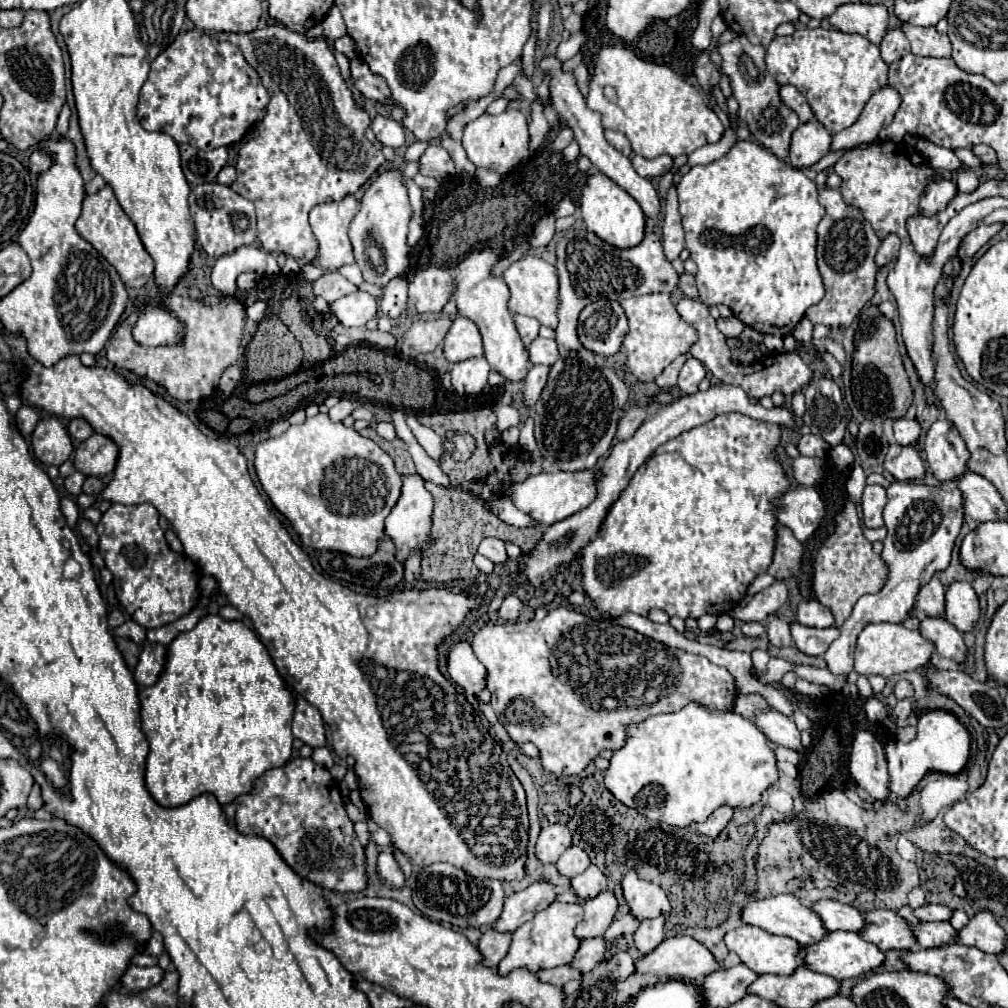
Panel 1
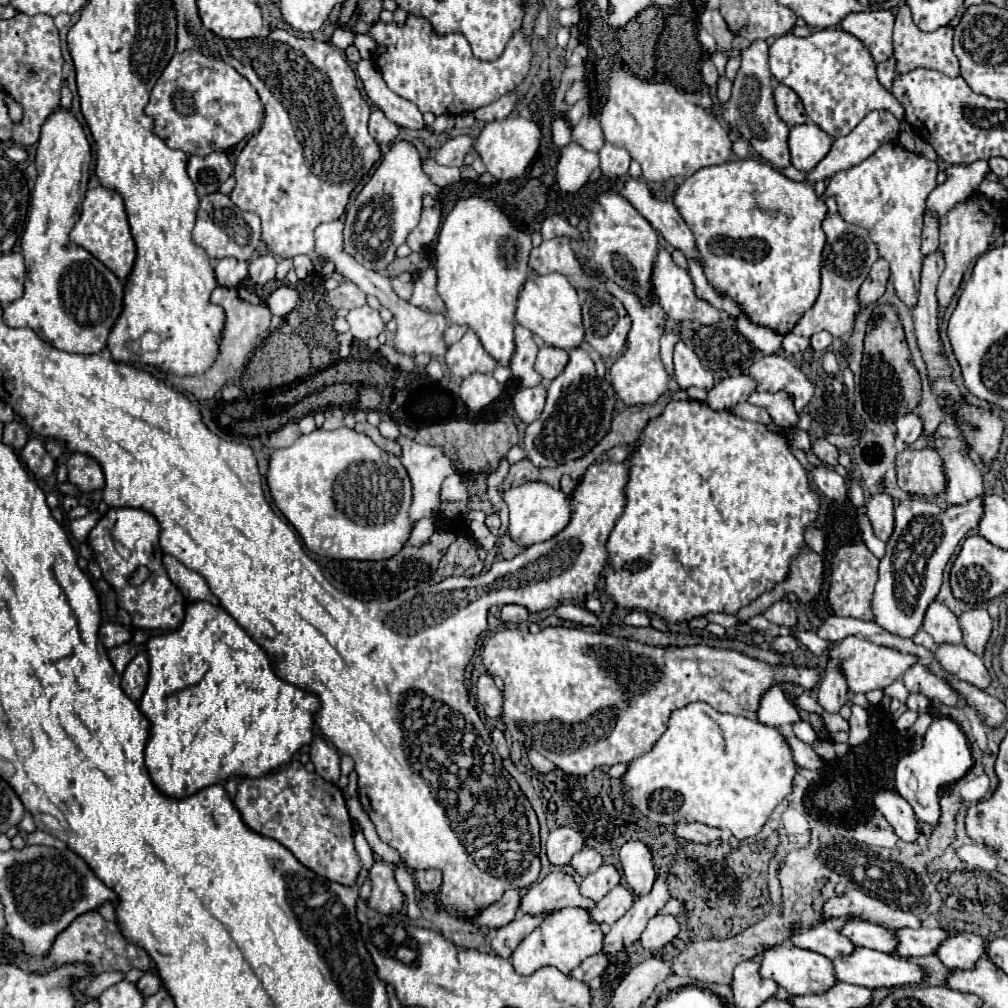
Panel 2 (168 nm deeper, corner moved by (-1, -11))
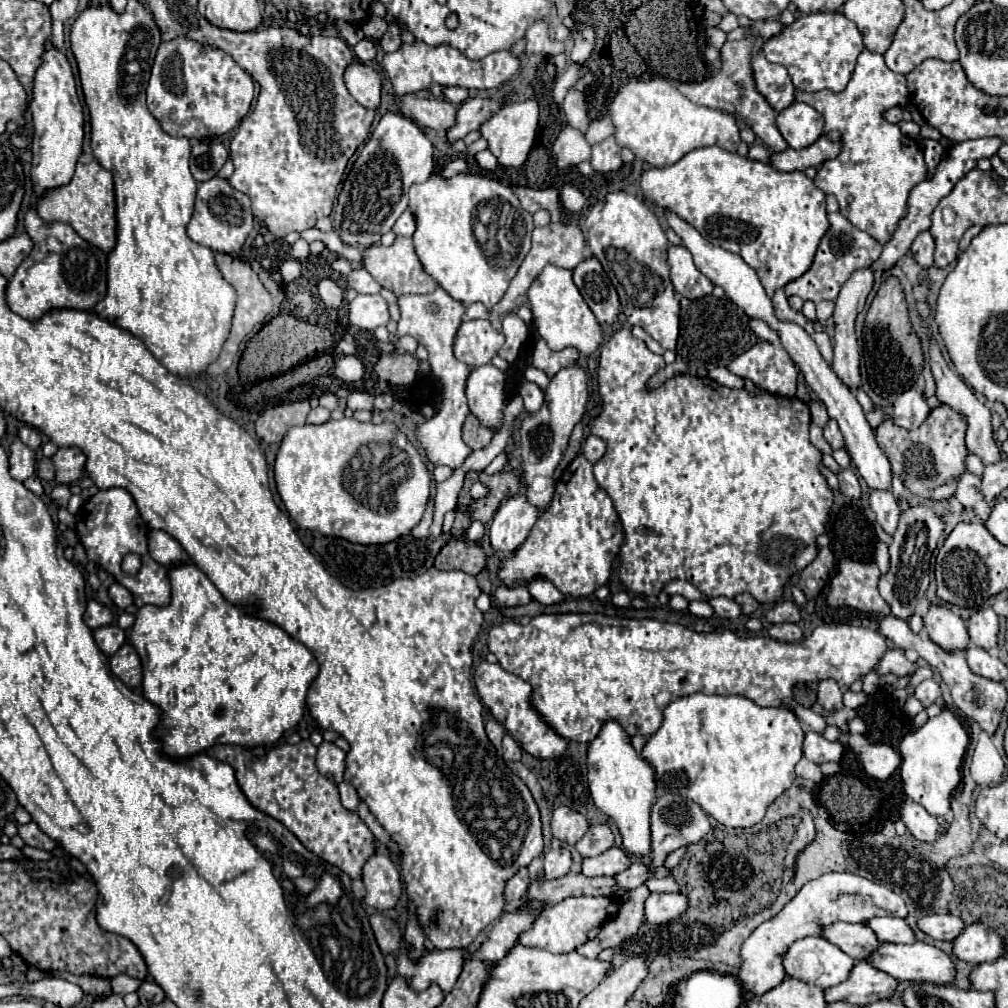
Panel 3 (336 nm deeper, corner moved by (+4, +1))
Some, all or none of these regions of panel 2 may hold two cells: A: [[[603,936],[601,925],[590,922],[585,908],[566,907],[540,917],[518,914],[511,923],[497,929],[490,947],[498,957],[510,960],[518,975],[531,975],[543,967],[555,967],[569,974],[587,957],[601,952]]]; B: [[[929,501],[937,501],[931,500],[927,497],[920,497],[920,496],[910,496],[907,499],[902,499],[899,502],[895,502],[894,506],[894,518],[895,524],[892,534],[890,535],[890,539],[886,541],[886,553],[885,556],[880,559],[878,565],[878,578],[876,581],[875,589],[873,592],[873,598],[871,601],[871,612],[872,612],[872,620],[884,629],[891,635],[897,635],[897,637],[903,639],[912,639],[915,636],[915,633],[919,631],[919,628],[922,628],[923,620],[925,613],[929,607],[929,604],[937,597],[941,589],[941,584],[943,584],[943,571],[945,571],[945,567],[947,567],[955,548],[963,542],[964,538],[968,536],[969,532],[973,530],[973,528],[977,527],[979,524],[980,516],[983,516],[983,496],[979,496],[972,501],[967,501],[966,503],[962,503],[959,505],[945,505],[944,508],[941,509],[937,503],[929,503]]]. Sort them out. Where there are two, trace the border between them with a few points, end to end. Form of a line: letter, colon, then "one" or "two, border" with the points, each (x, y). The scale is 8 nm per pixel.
A: two, border (544, 916), (537, 926), (514, 949), (510, 959)
B: one

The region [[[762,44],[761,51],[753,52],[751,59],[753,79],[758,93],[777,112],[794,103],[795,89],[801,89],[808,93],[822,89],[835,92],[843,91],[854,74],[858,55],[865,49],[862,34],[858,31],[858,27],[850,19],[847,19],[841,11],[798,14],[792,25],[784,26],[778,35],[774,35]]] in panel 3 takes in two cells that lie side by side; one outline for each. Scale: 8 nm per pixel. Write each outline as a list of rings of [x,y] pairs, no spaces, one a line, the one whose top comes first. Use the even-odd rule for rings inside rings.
[[[841,11],[798,14],[792,25],[784,26],[778,35],[762,44],[766,59],[786,68],[795,89],[808,93],[822,89],[843,91],[854,74],[858,55],[865,49],[858,27]]]
[[[762,50],[753,52],[751,65],[756,90],[774,111],[780,112],[794,103],[795,87],[786,68],[770,63]]]

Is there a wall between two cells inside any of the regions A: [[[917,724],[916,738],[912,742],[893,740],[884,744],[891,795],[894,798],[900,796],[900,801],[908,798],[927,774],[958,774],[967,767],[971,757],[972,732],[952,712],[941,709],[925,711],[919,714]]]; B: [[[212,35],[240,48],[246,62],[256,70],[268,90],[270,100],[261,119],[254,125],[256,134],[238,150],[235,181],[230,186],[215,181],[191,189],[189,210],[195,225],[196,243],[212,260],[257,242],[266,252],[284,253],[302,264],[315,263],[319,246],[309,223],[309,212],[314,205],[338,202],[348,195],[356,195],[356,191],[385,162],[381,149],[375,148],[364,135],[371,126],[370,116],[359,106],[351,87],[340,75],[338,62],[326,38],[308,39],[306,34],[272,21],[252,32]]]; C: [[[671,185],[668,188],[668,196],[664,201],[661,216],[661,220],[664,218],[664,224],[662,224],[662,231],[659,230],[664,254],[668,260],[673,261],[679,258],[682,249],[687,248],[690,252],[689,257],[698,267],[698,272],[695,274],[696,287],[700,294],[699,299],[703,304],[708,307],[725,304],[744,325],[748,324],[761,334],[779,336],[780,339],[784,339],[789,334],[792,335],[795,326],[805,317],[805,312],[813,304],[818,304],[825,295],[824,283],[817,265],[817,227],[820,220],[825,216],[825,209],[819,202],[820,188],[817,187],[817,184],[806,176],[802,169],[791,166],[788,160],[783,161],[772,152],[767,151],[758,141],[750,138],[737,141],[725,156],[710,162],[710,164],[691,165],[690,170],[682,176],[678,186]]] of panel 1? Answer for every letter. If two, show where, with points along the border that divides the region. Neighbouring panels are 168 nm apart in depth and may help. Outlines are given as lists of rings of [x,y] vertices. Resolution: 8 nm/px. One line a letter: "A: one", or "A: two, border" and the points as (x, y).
A: one
B: two, border (229, 187), (246, 197), (253, 204), (256, 216), (257, 241)
C: two, border (677, 187), (678, 213), (683, 228), (685, 247)

